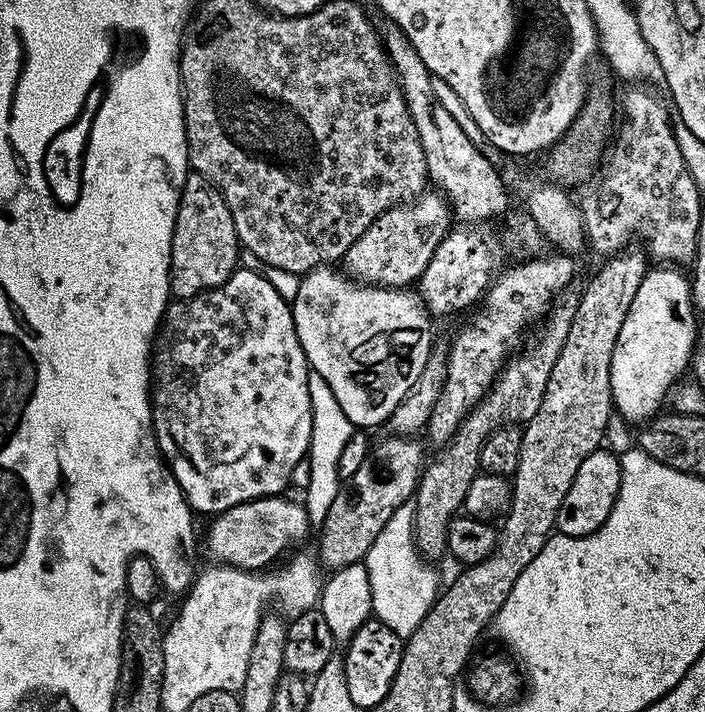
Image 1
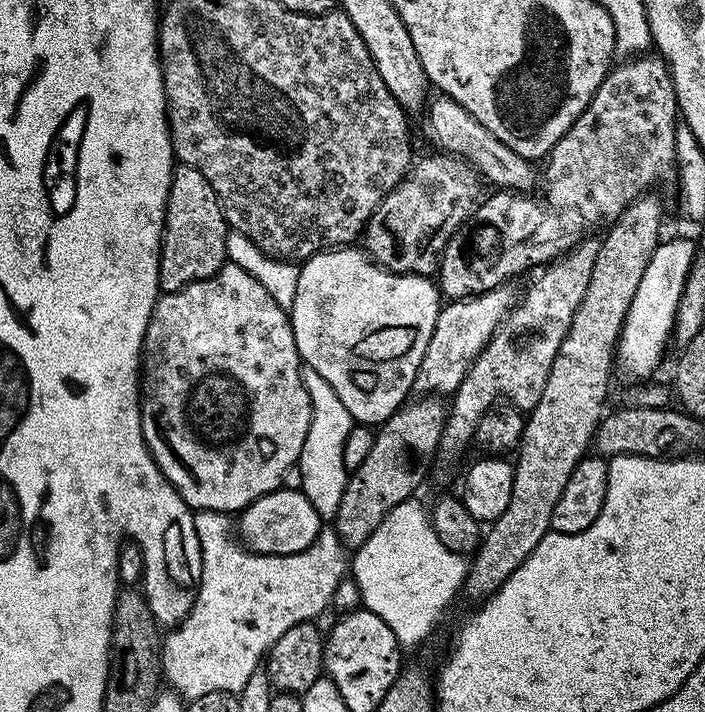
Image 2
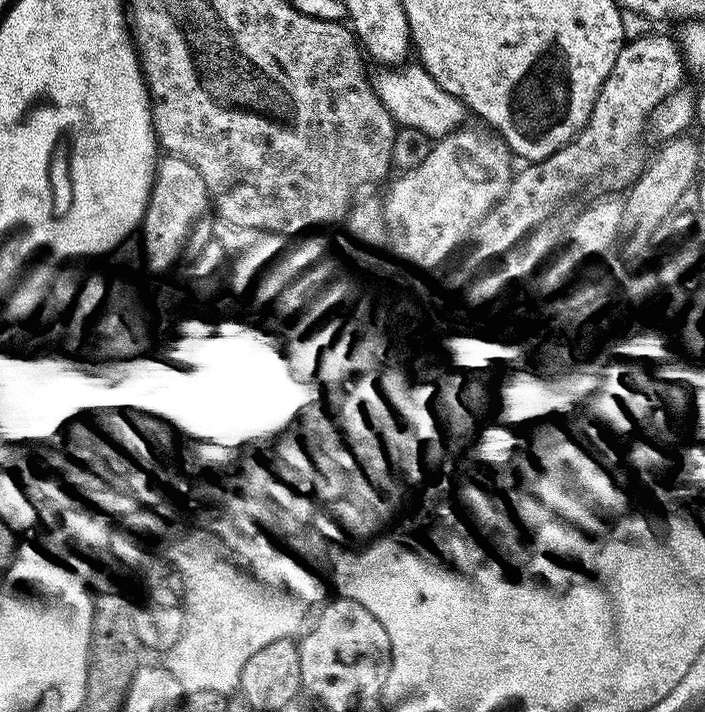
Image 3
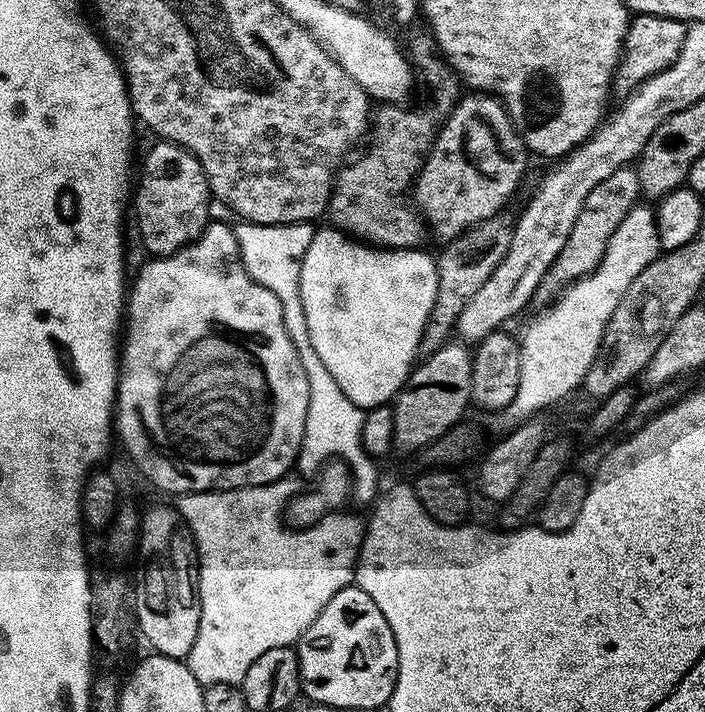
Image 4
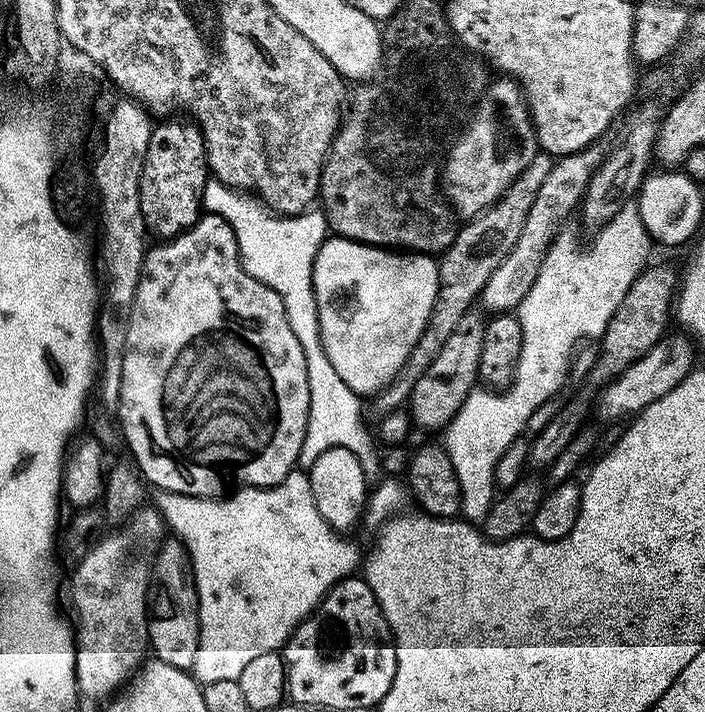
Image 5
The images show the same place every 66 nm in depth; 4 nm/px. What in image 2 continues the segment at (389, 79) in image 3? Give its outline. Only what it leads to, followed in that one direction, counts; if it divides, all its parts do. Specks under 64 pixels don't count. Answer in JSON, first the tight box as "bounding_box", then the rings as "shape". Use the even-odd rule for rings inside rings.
{"bounding_box":[428,96,536,193],"shape":[[[440,96],[436,101],[430,103],[428,112],[428,124],[435,142],[441,147],[441,151],[451,155],[457,155],[467,160],[477,173],[488,183],[488,181],[500,190],[519,191],[531,193],[536,184],[536,167],[531,161],[516,154],[508,148],[504,142],[500,142],[488,128],[482,126],[478,120],[458,106],[452,99]]]}

